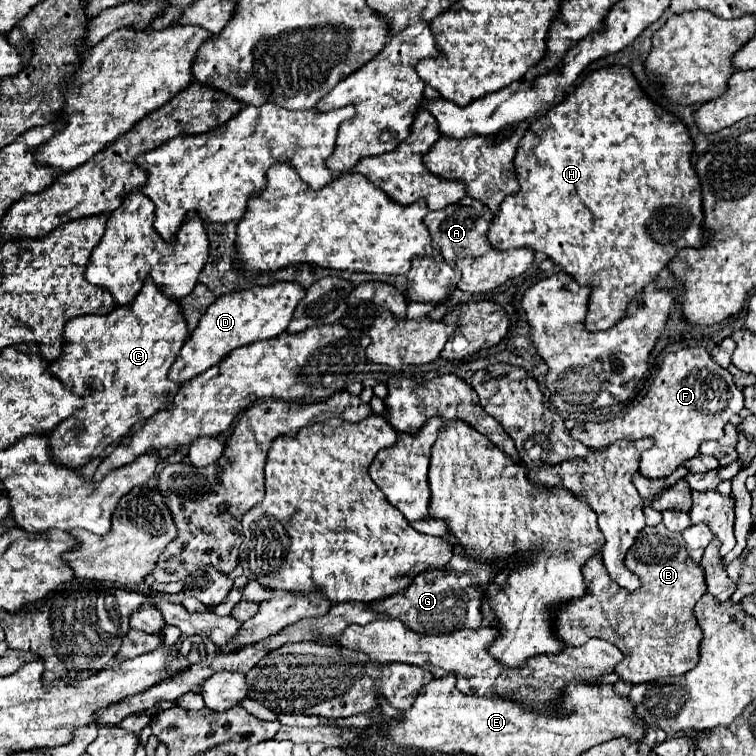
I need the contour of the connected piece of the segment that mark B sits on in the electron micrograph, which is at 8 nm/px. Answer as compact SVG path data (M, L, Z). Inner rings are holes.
M659 523L639 531L631 547L631 571L643 583L635 593L613 583L601 557L593 555L583 567L587 593L559 609L555 621L557 635L567 645L583 645L591 637L617 645L625 659L615 667L615 673L629 683L649 683L659 677L687 673L699 661L699 645L703 639L703 631L693 615L695 603L707 593L703 567L687 555L681 533L671 533Z

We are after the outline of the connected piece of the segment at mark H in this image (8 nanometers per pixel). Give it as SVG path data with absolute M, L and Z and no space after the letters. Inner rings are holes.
M615 65L615 67L593 71L559 105L553 105L545 115L537 117L529 125L527 133L521 137L521 143L517 147L517 155L513 159L517 181L519 181L521 189L519 189L519 193L515 193L513 197L507 197L501 203L501 209L493 217L491 227L487 231L489 245L495 247L497 251L507 251L507 249L515 249L515 247L517 249L519 247L529 247L533 251L545 253L555 265L559 265L563 269L563 273L567 271L567 275L571 275L579 285L591 287L591 297L589 297L589 307L587 307L587 317L585 317L585 329L589 329L589 331L609 329L611 325L615 325L623 317L629 301L637 293L641 293L657 277L657 273L661 269L667 267L667 263L677 255L679 249L701 247L705 243L707 235L703 231L701 185L699 185L697 173L691 165L691 153L693 153L693 141L687 133L687 127L675 115L667 113L657 103L653 103L639 89L631 69Z

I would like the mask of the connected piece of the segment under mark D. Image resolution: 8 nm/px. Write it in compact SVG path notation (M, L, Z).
M273 283L269 287L253 287L249 291L239 291L219 297L213 305L209 305L197 329L181 347L179 357L169 369L171 381L181 385L197 377L199 373L205 373L209 367L221 363L223 357L227 357L233 349L281 335L291 321L291 313L295 305L303 299L303 293L305 289L299 287L297 283Z

